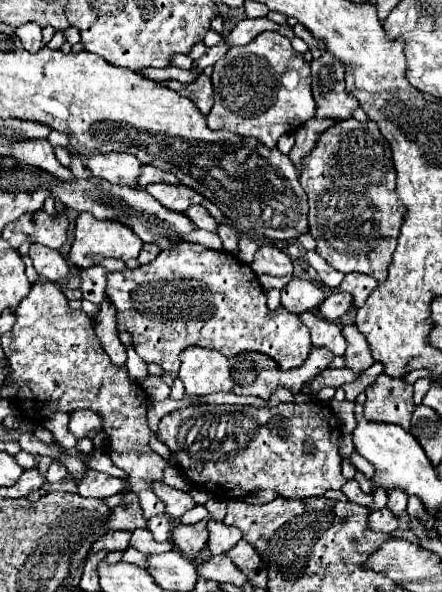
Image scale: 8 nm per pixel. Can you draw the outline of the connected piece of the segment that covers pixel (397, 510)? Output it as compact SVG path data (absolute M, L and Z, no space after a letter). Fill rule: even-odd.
M398 489L388 491L388 509L396 517L400 517L402 513L406 513L406 501L408 501L408 495L404 491L398 491Z

